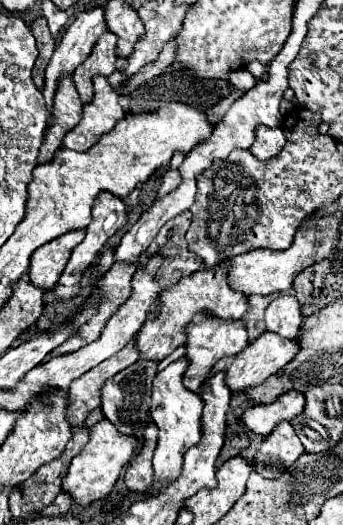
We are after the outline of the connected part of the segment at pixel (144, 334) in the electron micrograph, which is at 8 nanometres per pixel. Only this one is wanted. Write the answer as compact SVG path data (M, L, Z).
M215 265L205 271L197 271L189 277L183 277L171 289L165 289L159 295L159 299L161 299L159 315L149 319L135 337L137 351L141 353L139 359L143 361L159 363L167 355L171 355L177 347L181 347L185 343L185 327L195 313L207 313L223 321L229 321L239 319L247 311L247 297L231 289L231 285L227 283L227 265Z

